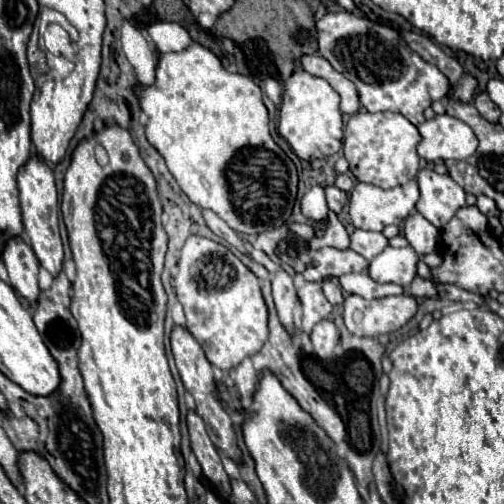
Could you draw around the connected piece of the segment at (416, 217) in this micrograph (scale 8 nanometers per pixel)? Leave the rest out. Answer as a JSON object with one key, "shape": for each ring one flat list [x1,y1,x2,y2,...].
{"shape":[[411,211,409,217,403,223,403,235,409,241,409,245,419,253,427,255,439,249,441,239,439,239,439,229,431,225,421,213]]}

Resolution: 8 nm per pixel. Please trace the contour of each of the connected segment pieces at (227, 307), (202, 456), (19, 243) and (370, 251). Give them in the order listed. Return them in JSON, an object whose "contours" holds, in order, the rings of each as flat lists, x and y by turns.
{"contours":[[[191,235,179,259,175,291,187,317,187,331,203,347,211,365,229,371,245,357,255,355,267,341,267,307,259,279,223,245]],[[189,411,187,427,189,427,189,435,191,435,191,449,203,469,203,475,211,483,213,491,219,497,231,497,231,481,221,465,221,457,209,439,203,419,195,411]],[[9,239,1,253,1,259,7,267,9,283,13,285,13,289,19,291,29,305,37,303,37,295,41,295,41,289,37,285,39,263,33,249,25,243,25,239]],[[355,229,351,235,351,249,363,255,367,261,371,261,377,253,381,253,387,247,387,239,383,233]]]}

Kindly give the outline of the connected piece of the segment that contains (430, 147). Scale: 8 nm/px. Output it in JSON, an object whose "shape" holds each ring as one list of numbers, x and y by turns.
{"shape":[[437,115,417,125,417,129,421,133,417,153,427,161,467,159,477,149,477,137,471,127,451,115]]}

